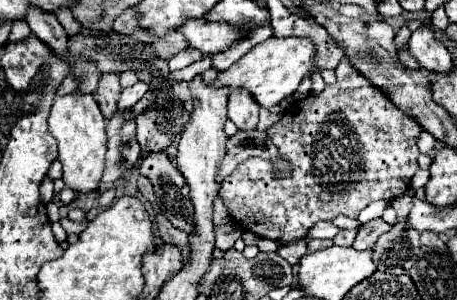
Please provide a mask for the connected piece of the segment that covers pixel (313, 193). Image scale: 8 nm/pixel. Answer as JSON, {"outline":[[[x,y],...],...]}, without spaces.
{"outline":[[[343,57],[335,69],[337,81],[325,87],[319,95],[307,95],[297,101],[293,109],[285,111],[283,117],[267,129],[273,145],[279,149],[281,157],[291,161],[293,175],[287,181],[275,181],[270,161],[249,157],[237,165],[237,169],[227,175],[221,185],[221,197],[227,203],[233,219],[257,237],[267,237],[273,241],[293,241],[307,235],[307,231],[317,221],[329,221],[337,215],[357,217],[363,207],[373,201],[391,201],[409,189],[409,181],[419,169],[417,165],[417,135],[421,131],[419,123],[401,111],[379,87],[375,87],[365,75],[361,75],[349,57]]]}

